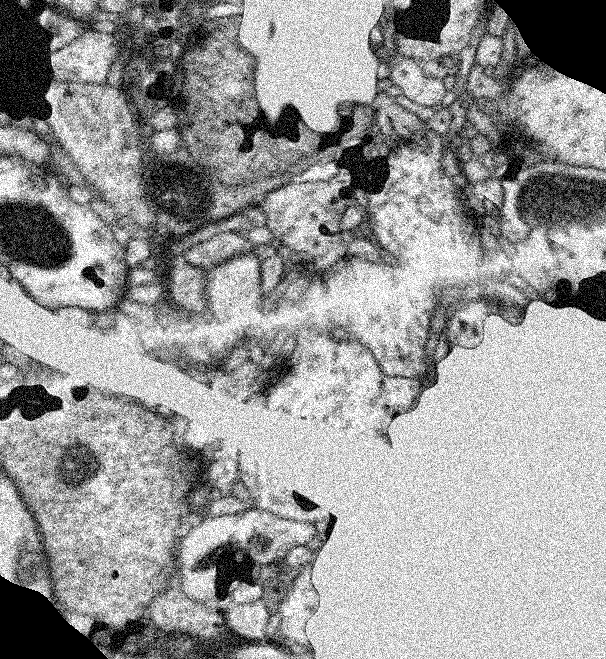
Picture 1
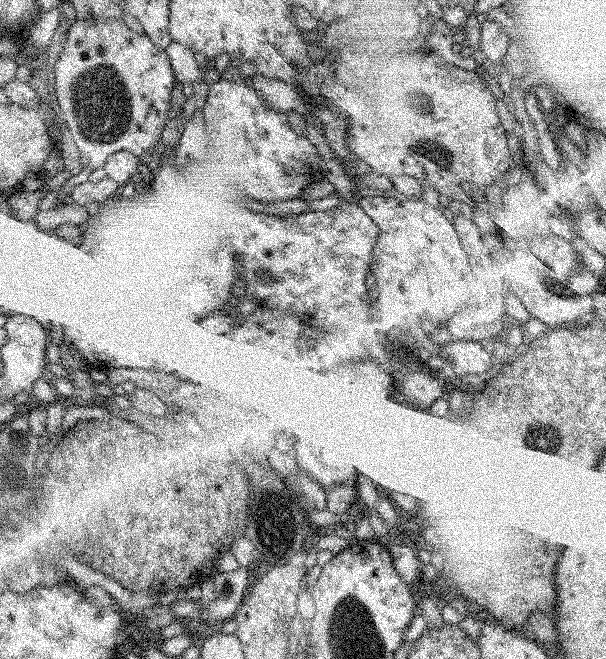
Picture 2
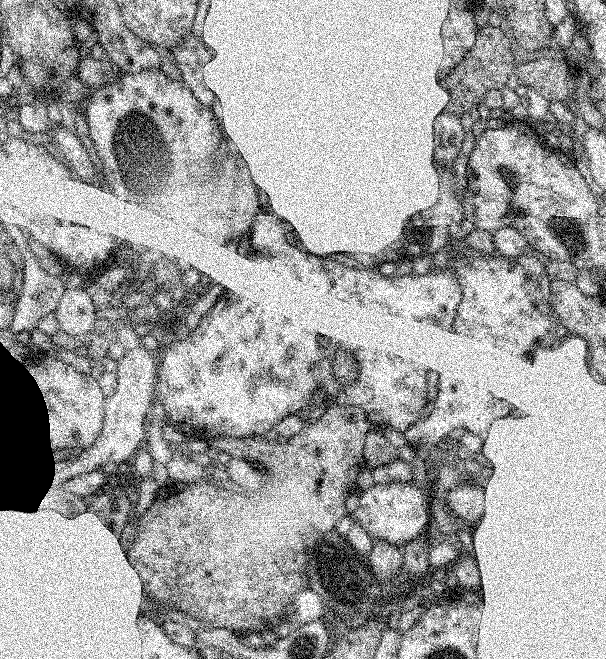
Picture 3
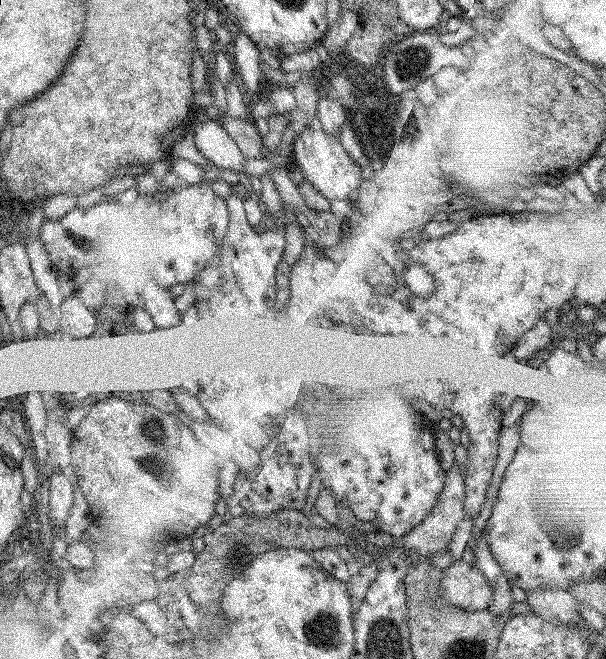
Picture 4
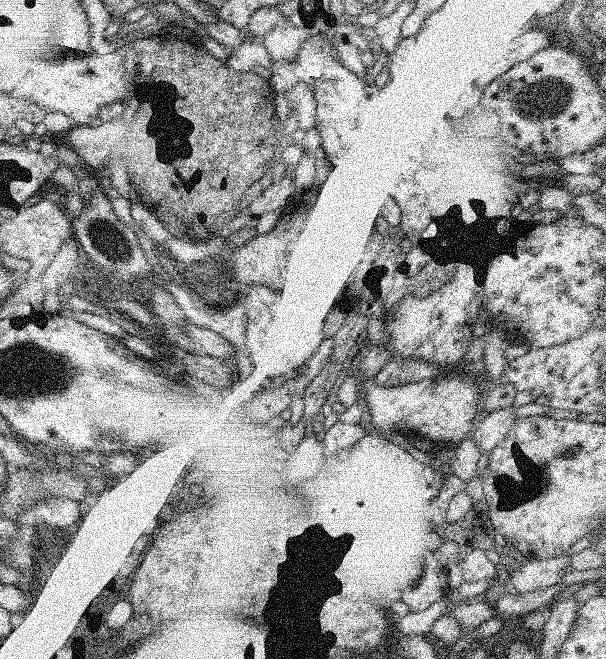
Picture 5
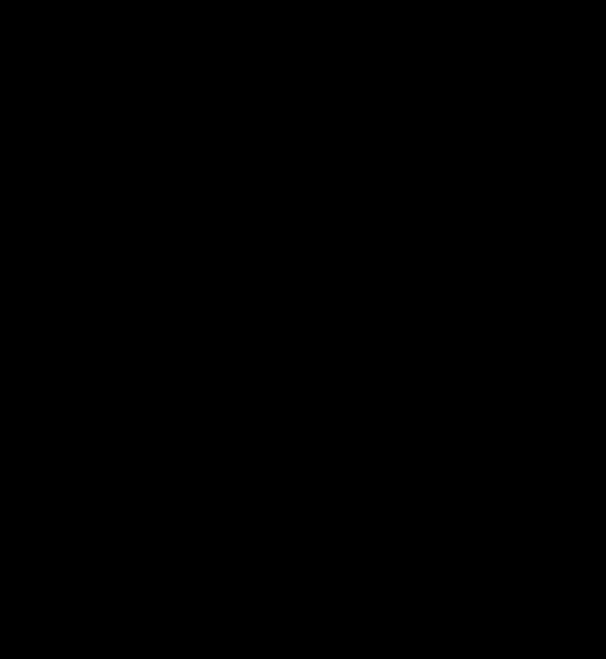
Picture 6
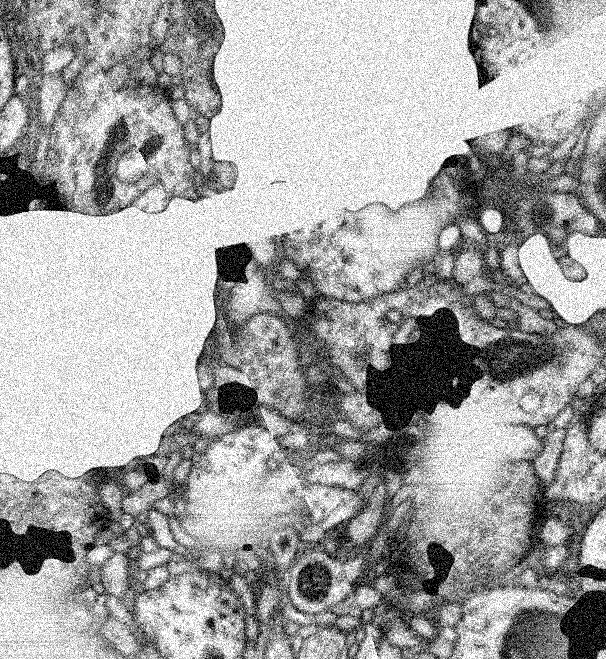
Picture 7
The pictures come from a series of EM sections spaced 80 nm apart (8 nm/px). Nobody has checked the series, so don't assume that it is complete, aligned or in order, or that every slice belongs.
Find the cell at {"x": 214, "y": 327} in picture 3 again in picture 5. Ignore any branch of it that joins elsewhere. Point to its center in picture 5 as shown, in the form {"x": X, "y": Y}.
{"x": 421, "y": 165}

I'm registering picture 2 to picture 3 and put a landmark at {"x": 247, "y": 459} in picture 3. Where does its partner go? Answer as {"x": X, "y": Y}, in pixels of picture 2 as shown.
{"x": 157, "y": 395}

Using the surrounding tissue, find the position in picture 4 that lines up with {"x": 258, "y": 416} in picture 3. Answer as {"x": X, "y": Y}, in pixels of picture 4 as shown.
{"x": 465, "y": 238}

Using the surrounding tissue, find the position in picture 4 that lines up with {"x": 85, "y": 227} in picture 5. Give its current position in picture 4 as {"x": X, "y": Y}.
{"x": 415, "y": 48}

